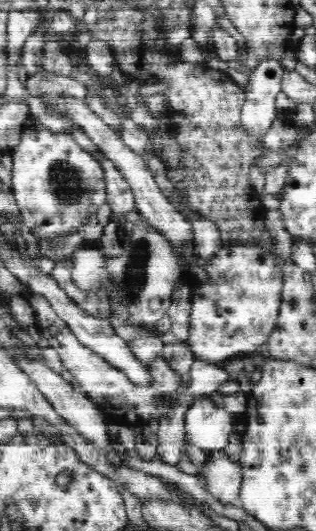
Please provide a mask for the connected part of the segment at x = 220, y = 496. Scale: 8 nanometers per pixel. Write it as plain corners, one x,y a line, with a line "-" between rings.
211,450
207,452
208,460
202,465
199,474
207,485
207,492
211,493
213,500
222,503
223,507
232,507
239,502
241,481
241,463
229,460
224,450

